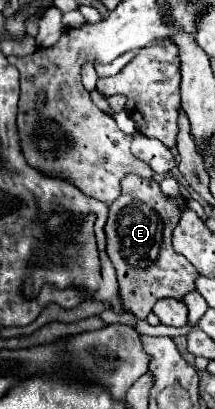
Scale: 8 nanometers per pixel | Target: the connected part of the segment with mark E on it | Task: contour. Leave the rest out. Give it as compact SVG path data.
M126 175L120 181L122 193L110 203L106 221L108 255L116 267L122 305L138 319L146 319L152 305L162 297L182 299L184 293L194 289L198 271L188 259L172 249L172 231L178 225L184 205L172 205L160 191L154 179Z

